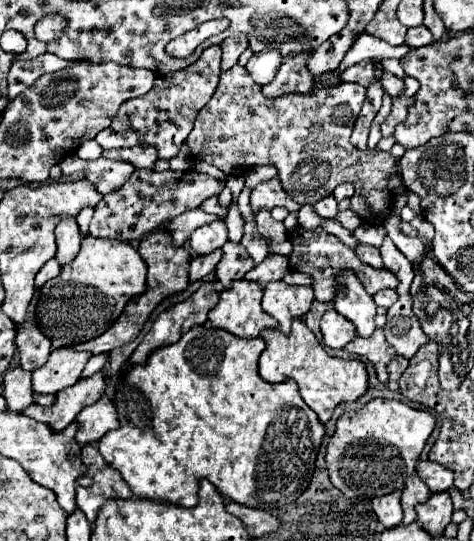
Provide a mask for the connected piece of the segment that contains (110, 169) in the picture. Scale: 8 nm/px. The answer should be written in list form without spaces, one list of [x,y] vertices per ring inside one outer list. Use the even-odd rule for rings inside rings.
[[[66,156],[60,162],[62,174],[64,176],[72,176],[82,172],[86,182],[90,182],[100,194],[108,194],[116,188],[120,188],[126,178],[134,172],[134,166],[128,162],[120,162],[120,160],[108,160],[108,158],[98,158],[98,160],[82,160],[78,156]]]

